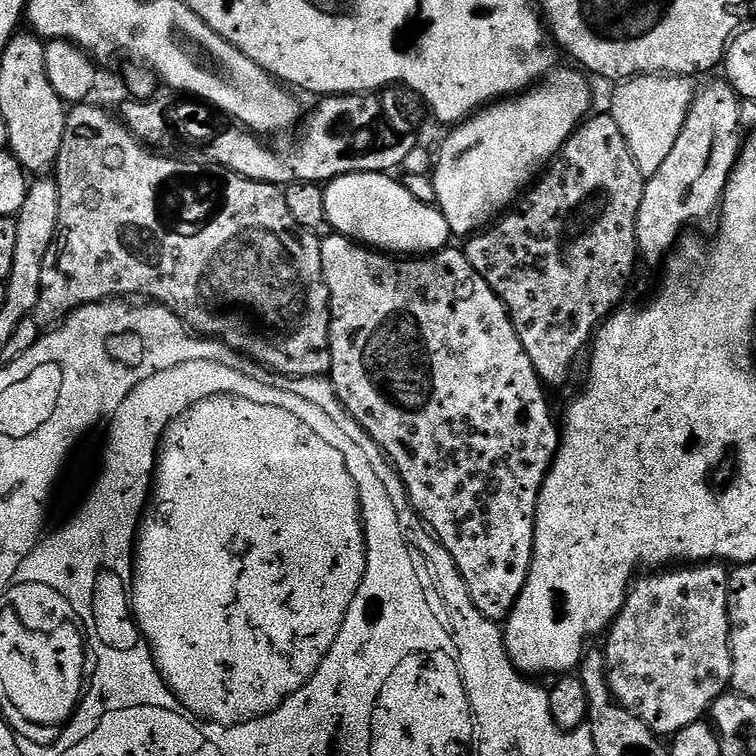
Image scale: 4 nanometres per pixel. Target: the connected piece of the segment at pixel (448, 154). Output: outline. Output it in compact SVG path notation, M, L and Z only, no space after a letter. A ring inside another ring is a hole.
M558 72L527 92L488 105L449 131L452 133L445 138L440 157L436 160L436 169L431 170L430 177L437 191L436 204L446 218L453 237L471 237L487 229L501 213L511 209L521 199L525 189L545 171L546 166L551 165L560 148L593 111L589 77L576 72Z

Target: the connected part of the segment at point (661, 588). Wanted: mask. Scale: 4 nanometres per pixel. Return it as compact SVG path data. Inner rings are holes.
M696 562L691 566L641 575L633 583L612 627L607 629L608 645L603 645L602 651L608 663L608 685L612 695L618 704L630 710L630 714L642 717L661 738L675 737L686 726L701 723L713 701L724 695L732 683L729 575L729 569L720 562Z

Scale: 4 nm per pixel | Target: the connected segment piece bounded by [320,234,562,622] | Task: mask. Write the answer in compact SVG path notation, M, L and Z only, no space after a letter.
M325 235L320 242L322 274L328 287L328 305L332 308L332 321L328 331L328 351L332 354L330 379L332 388L345 410L360 424L379 445L391 467L400 474L400 484L417 512L425 529L450 554L460 576L466 582L466 590L486 618L497 622L507 621L532 565L532 551L536 537L536 503L540 488L556 459L562 439L561 429L552 421L548 409L548 396L540 375L534 370L522 342L512 325L508 307L500 301L498 294L490 290L486 278L470 266L463 251L449 246L427 258L393 258L379 250L373 250L348 236Z

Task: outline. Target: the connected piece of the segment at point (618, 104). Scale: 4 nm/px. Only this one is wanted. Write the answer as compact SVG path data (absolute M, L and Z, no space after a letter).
M634 76L623 81L612 96L610 115L618 122L630 146L630 154L634 154L634 162L638 162L638 170L645 178L654 175L658 166L666 162L670 150L674 150L674 142L678 142L678 134L682 134L686 114L698 91L697 85L692 83L687 76Z

